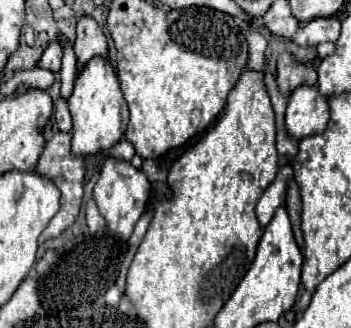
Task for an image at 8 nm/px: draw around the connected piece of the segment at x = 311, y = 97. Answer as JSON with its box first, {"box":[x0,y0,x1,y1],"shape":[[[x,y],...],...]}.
{"box":[284,86,330,140],"shape":[[[300,86],[292,92],[284,114],[288,136],[302,140],[326,130],[330,110],[326,98],[314,86]]]}

